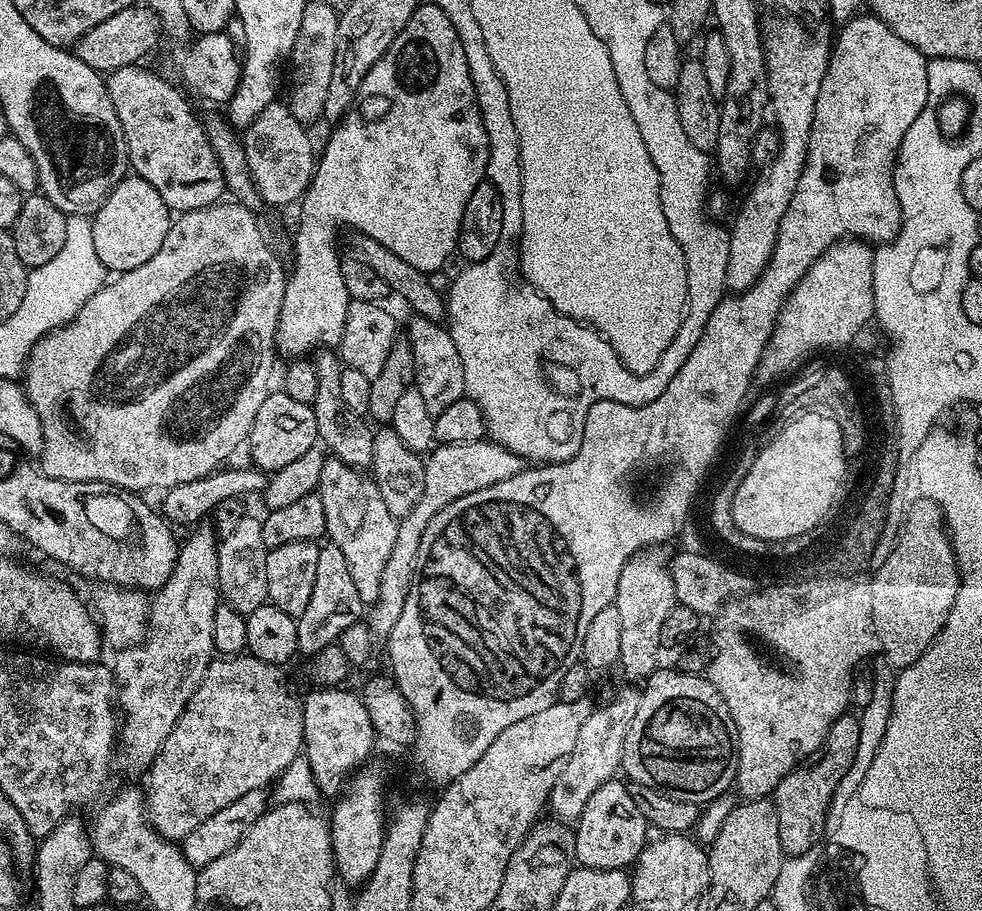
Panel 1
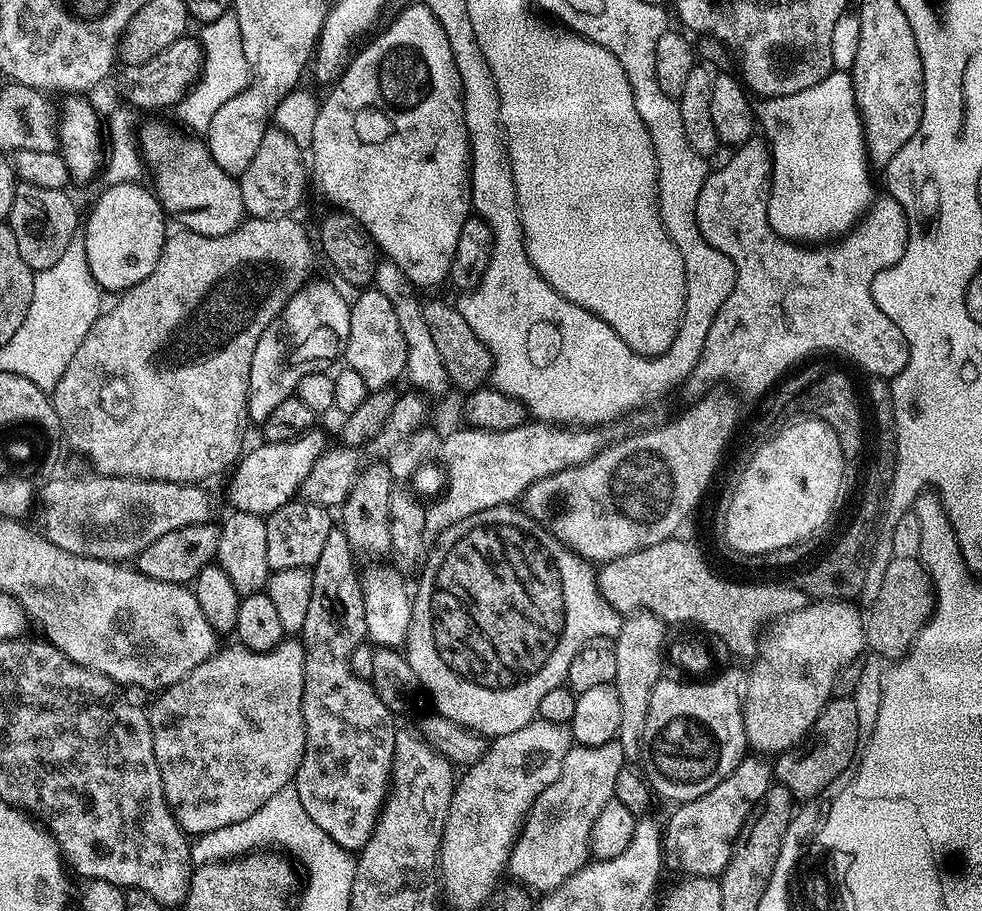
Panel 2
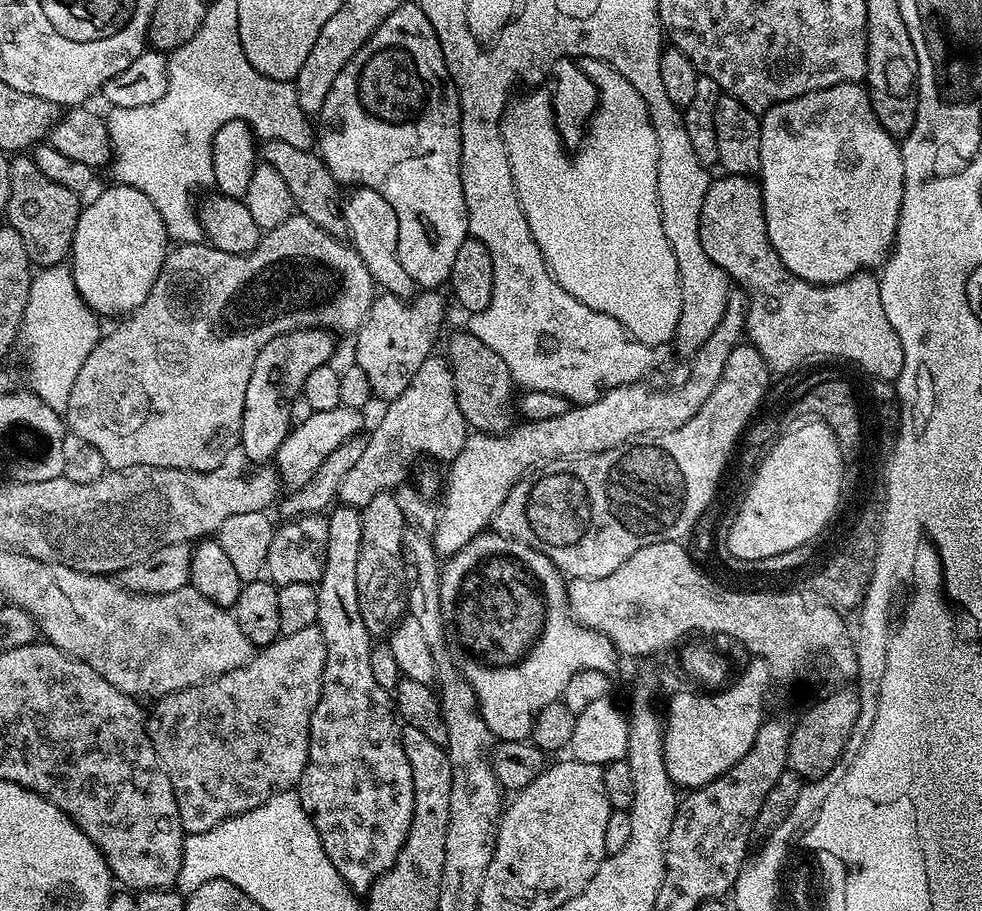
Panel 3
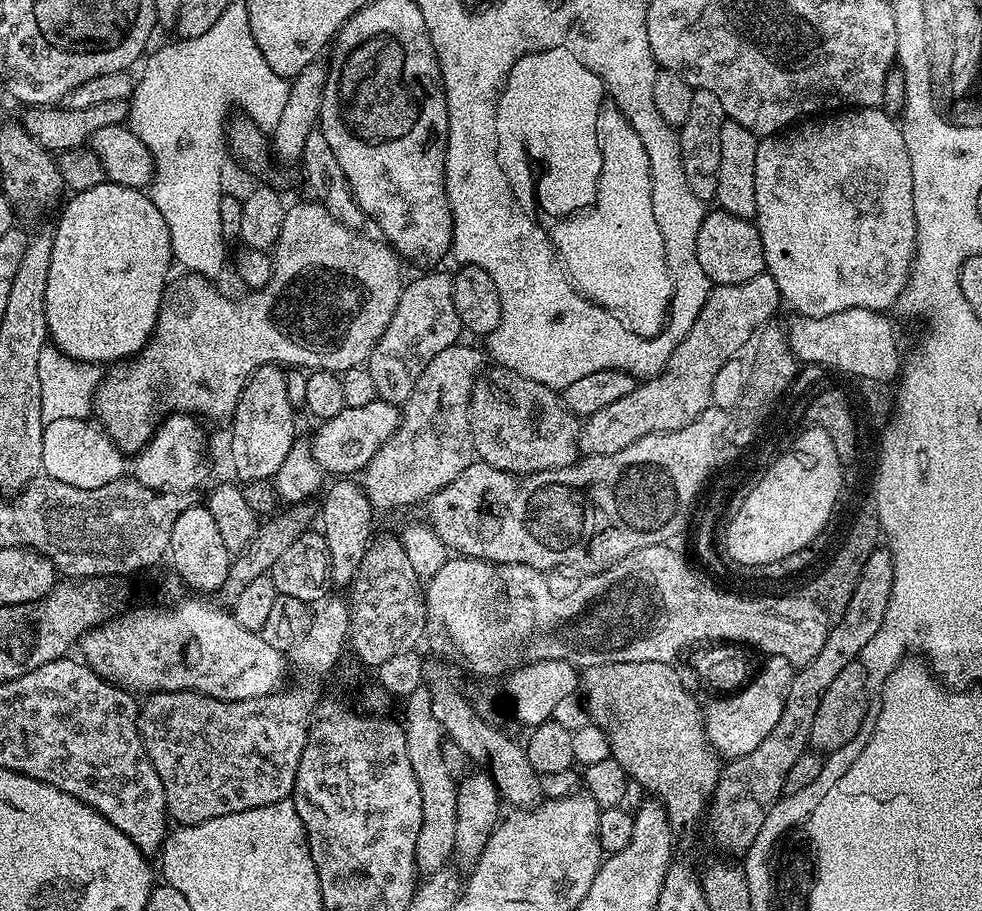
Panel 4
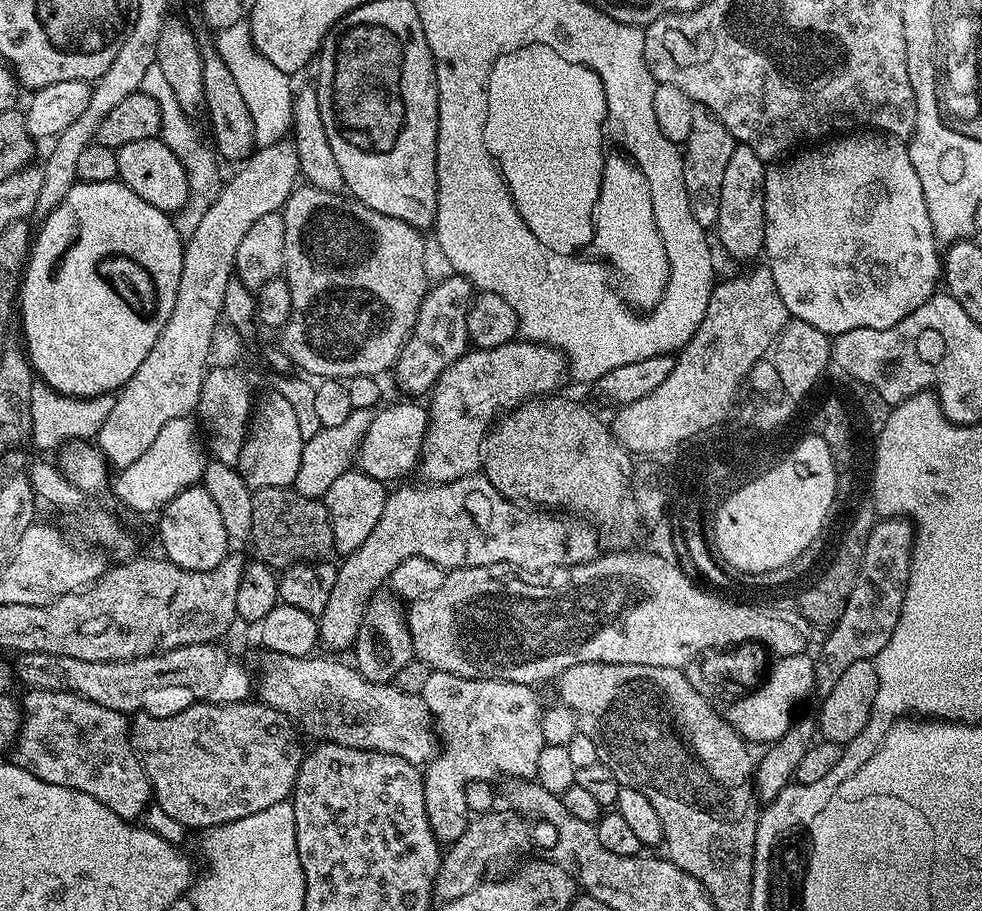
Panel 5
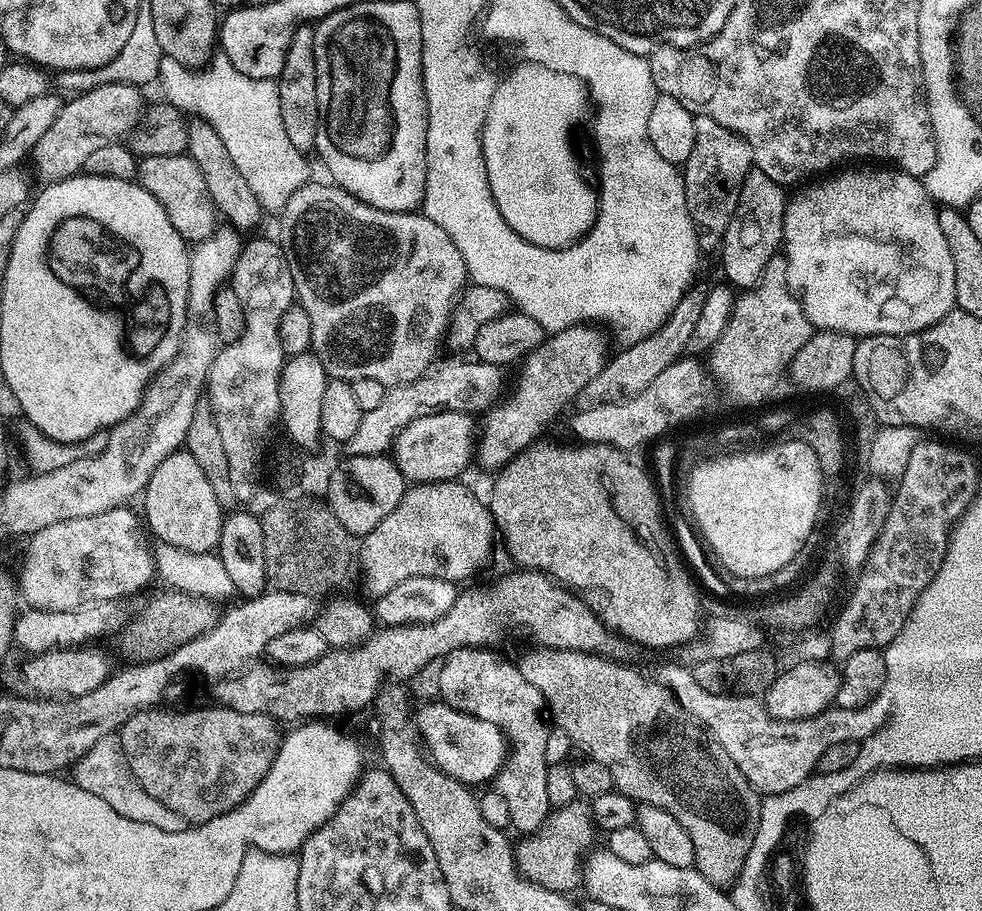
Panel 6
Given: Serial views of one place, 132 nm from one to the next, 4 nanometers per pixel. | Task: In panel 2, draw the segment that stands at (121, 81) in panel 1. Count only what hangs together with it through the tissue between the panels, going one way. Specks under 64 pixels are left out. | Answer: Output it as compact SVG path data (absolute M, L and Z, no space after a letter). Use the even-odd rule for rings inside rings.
M152 120L149 124L139 125L138 147L139 153L146 165L147 171L152 171L154 195L169 217L180 216L181 229L198 232L204 236L221 236L230 233L245 219L246 213L242 202L242 190L237 177L226 174L218 162L210 154L207 143L199 135L189 134L187 131L172 136L172 128L160 120Z

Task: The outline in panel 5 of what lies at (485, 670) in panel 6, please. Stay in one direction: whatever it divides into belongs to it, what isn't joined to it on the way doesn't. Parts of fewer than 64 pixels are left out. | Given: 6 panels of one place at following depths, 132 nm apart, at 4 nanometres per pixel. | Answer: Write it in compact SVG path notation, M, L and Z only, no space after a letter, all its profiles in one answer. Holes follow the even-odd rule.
M435 670L426 678L420 699L428 708L435 727L442 737L442 747L423 769L426 794L426 818L437 842L457 840L466 830L470 813L466 804L466 786L472 780L495 781L501 772L508 778L532 778L538 770L538 754L545 746L542 738L540 714L542 703L536 697L537 689L531 684L506 682L505 680L475 680L458 674L446 674Z

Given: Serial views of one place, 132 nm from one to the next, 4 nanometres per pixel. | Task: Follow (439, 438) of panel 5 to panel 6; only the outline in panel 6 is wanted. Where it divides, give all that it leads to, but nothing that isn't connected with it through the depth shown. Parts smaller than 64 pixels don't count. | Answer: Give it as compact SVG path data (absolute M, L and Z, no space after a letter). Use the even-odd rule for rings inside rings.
M576 325L567 327L566 330L558 331L549 335L531 353L524 356L519 365L520 373L516 376L516 389L508 397L492 404L487 409L488 417L484 420L484 429L478 432L478 460L484 468L499 470L504 465L510 463L513 458L528 448L531 444L537 443L544 432L544 427L571 402L577 395L583 393L584 387L590 382L590 378L598 375L598 370L602 370L606 359L604 353L604 340L595 327L589 325Z

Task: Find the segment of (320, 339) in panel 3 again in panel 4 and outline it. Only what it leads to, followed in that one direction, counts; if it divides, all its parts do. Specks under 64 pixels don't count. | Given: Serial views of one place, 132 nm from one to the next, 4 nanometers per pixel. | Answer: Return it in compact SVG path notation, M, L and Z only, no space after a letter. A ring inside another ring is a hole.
M263 364L253 372L248 385L240 393L240 401L236 407L236 415L231 421L232 427L232 468L236 471L235 479L240 482L250 480L271 481L275 477L278 466L286 462L286 454L290 454L292 443L298 439L296 432L297 413L286 394L286 372L279 364Z

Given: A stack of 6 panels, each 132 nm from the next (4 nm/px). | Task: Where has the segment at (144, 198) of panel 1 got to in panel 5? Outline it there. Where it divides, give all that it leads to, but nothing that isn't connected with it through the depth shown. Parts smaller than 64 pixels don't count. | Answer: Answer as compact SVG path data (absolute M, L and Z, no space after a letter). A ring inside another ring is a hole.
M119 179L110 182L94 182L93 184L76 183L62 198L62 202L50 215L43 217L44 224L35 233L32 247L28 253L28 262L22 277L20 291L18 293L18 316L24 319L24 340L26 355L32 364L32 371L43 383L55 392L61 392L64 396L103 396L115 393L124 387L127 380L132 377L134 370L142 366L142 358L154 350L154 342L158 342L158 334L166 326L166 322L172 316L174 302L178 294L178 282L182 278L184 269L185 241L176 229L173 217L169 213L150 206L150 202L142 202L134 190L130 190L121 184Z

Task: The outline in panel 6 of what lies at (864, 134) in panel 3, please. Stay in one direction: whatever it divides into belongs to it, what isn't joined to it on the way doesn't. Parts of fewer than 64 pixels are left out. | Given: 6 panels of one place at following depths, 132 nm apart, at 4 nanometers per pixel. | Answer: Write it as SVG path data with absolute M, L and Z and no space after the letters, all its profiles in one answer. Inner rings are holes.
M848 166L840 171L825 175L815 182L805 183L799 189L801 192L793 200L791 197L785 203L782 255L788 289L792 291L796 301L802 306L806 318L812 324L813 329L816 330L845 332L846 335L857 338L866 336L903 337L911 332L921 332L930 326L934 326L948 312L956 308L954 261L950 258L950 250L946 246L946 237L942 235L942 230L938 227L938 205L932 199L930 193L924 189L923 179L906 174L892 166Z

